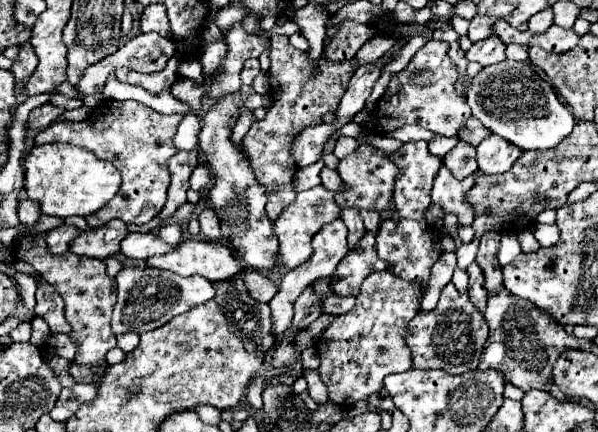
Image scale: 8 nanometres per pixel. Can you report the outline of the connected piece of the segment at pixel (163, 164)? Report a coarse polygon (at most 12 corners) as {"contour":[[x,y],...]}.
{"contour":[[103,100],[35,144],[75,144],[123,184],[91,228],[147,224],[167,202],[181,114]]}

